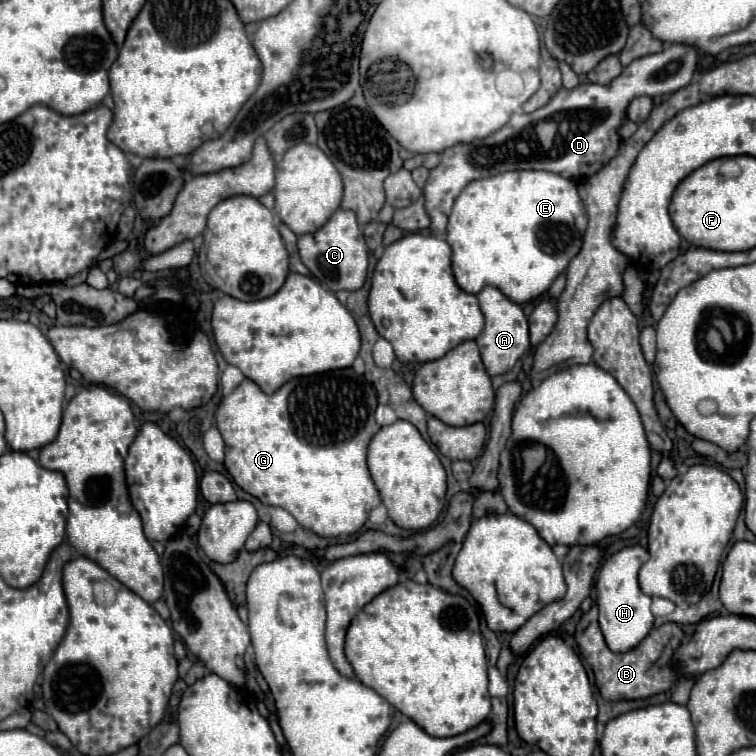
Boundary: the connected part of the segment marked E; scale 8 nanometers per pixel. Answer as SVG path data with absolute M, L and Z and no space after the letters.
M507 171L471 181L455 199L447 225L455 281L473 295L493 285L513 303L529 303L543 295L579 253L585 227L587 213L577 185L557 173Z

